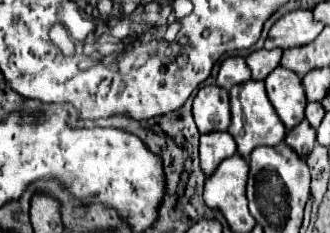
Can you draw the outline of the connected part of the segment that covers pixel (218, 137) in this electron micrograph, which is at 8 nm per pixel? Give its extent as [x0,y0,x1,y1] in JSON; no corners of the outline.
[200,133,236,177]

